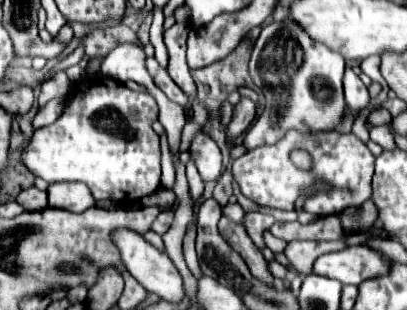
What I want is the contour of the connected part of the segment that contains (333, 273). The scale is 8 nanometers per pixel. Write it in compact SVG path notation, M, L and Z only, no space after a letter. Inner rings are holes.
M348 246L340 252L322 254L314 262L314 274L354 286L372 276L386 274L388 268L388 260L382 256L382 252L376 252L368 246Z

